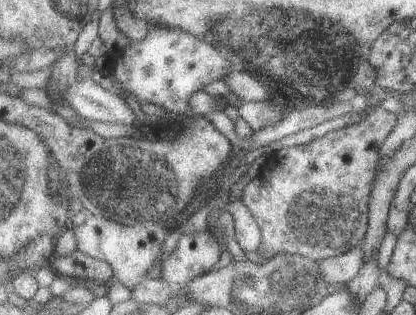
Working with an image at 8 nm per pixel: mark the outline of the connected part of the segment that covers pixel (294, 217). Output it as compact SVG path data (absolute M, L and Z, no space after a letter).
M379 107L360 123L270 155L259 177L246 186L242 196L262 229L264 240L259 252L268 261L279 254L292 253L321 262L323 259L343 256L366 240L370 230L370 203L378 169L382 164L383 144L393 134L399 120L393 111Z

